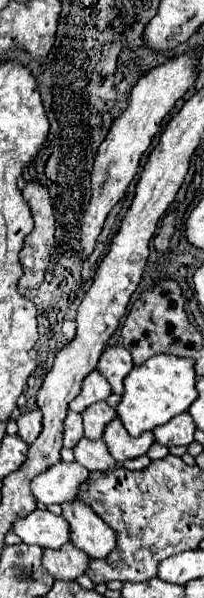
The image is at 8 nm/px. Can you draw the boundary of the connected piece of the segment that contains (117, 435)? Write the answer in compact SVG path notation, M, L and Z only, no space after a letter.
M111 420L109 426L105 428L103 434L105 444L109 446L111 456L121 464L129 458L139 458L143 454L147 454L149 446L155 442L153 440L153 432L143 432L141 436L133 438L129 436L129 432L125 432L125 426L121 424L121 420Z

